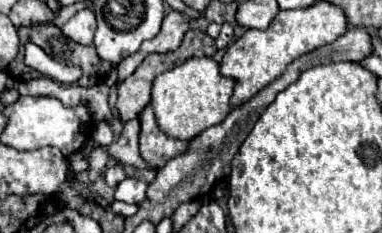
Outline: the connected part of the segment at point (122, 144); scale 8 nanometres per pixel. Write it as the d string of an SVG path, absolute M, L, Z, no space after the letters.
M139 118L127 120L121 136L105 150L109 152L109 156L113 156L121 164L131 164L135 168L151 170L151 166L139 154Z

